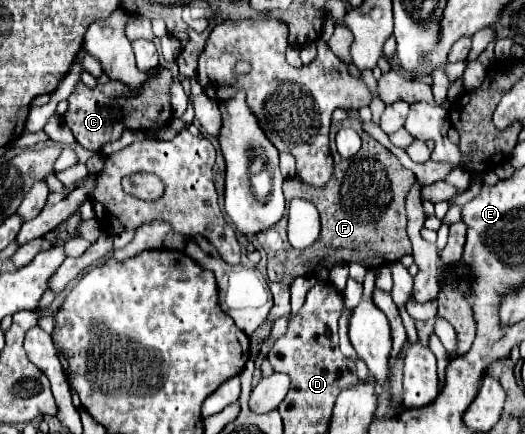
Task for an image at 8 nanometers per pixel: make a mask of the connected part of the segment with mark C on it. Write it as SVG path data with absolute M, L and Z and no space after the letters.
M159 65L157 69L159 69L157 75L149 77L149 81L145 81L145 85L137 89L137 93L133 93L133 89L129 89L127 85L121 85L119 81L109 81L105 85L97 85L95 89L89 89L83 83L79 83L71 93L71 97L67 99L69 109L65 113L65 125L69 125L79 145L91 149L93 153L99 153L101 145L119 139L123 129L155 131L167 127L169 119L173 117L169 91L173 75L165 65Z

